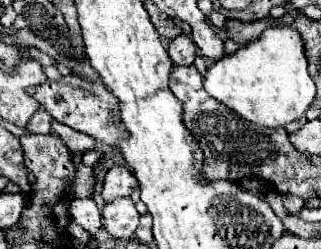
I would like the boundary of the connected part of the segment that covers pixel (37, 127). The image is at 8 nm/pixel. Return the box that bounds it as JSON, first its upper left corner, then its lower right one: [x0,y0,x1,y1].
[26,110,52,134]

